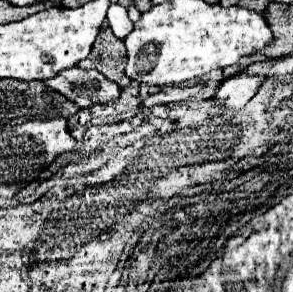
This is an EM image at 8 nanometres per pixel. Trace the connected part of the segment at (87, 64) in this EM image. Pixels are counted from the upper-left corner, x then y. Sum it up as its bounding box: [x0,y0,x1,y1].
[77,29,131,89]

